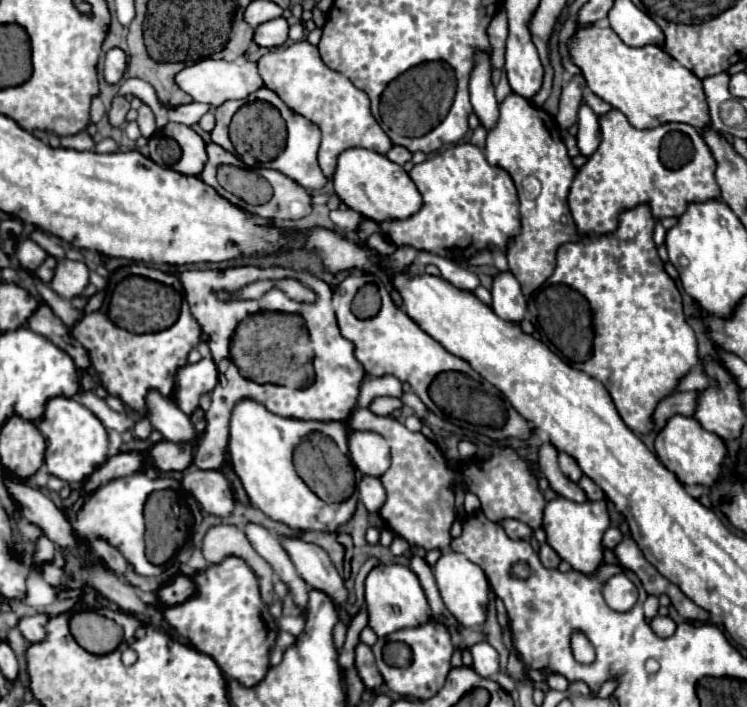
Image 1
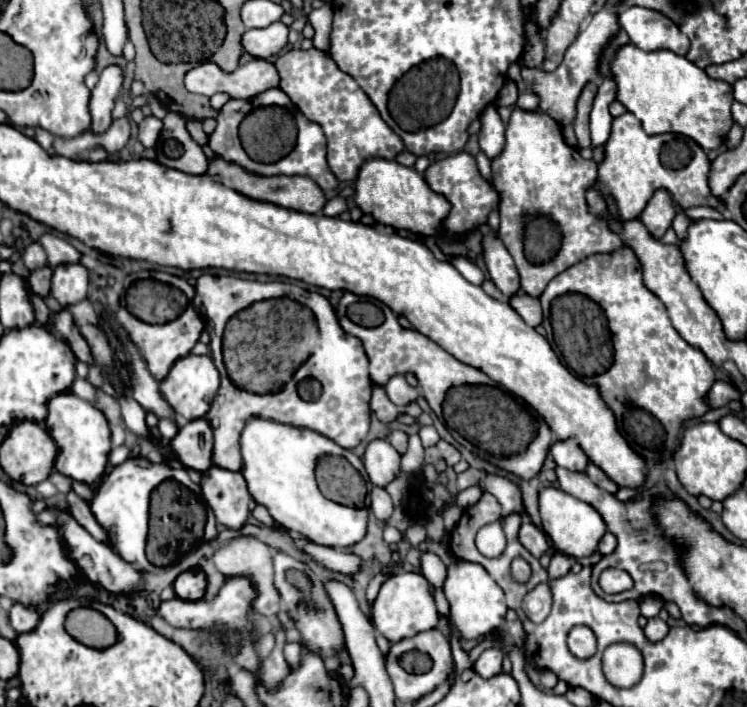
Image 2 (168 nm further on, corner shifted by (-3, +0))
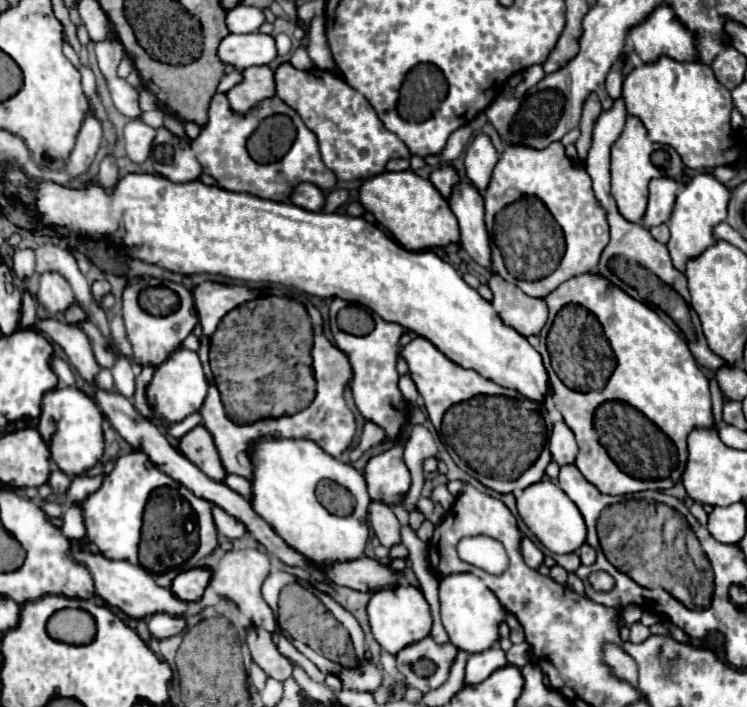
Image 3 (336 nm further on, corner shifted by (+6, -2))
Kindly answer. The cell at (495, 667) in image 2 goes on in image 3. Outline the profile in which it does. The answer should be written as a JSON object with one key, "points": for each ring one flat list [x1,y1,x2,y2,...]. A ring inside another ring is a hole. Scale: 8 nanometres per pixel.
{"points":[[494,645,494,649,486,649,486,653,474,653,466,661,464,683,466,685,478,685,506,663,508,661,506,661,506,655,500,649,500,645]]}

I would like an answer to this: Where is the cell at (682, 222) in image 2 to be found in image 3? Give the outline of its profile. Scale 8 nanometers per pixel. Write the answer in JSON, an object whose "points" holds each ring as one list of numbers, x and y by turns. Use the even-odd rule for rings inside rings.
{"points":[[696,173,692,181,678,193,672,217,668,221,670,227,670,241,668,241,668,251,672,257,674,267,684,273,686,263,690,259,700,257,708,247,712,247,718,237,714,235,714,227,722,221,726,221,726,205,728,205,730,193,722,183,718,183,710,173]]}

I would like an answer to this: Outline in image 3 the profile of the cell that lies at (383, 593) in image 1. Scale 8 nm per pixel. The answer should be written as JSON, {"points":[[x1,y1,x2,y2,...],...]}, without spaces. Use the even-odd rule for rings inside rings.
{"points":[[398,585,394,589,376,591,368,603,368,617,370,627,374,633,374,639,380,643,380,647,392,655,396,655,406,645,418,643,432,631,432,615,430,605,424,599,422,591,412,585]]}

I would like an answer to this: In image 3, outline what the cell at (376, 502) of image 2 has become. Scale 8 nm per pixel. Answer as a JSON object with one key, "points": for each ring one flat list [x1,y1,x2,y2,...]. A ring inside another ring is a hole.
{"points":[[372,501,368,513,370,513,370,525,376,537,380,539,380,543,388,549,398,545,400,543,400,523,396,515,392,513,392,509,388,505]]}

